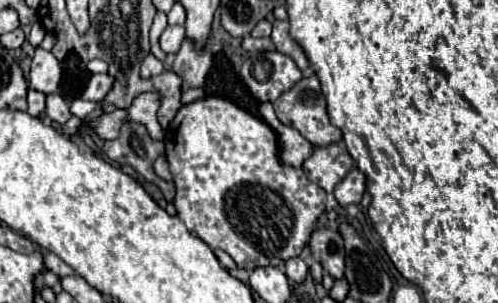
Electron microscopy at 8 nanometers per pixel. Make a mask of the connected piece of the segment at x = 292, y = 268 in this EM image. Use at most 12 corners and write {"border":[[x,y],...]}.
{"border":[[300,257],[286,261],[284,273],[292,285],[304,283],[308,265]]}

